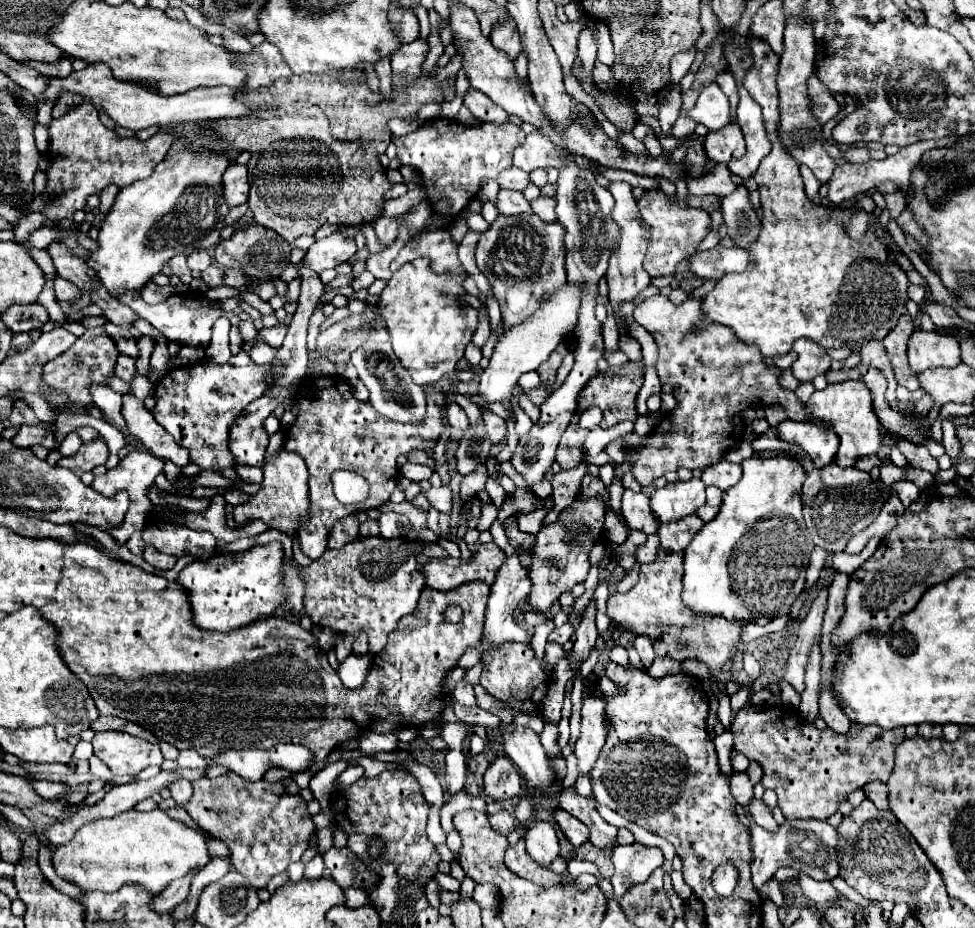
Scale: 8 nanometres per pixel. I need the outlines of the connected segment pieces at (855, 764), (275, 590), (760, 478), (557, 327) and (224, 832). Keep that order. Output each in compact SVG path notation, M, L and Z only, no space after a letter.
M744 706L736 712L732 730L734 748L762 766L762 786L778 794L778 808L786 820L826 820L850 792L874 780L886 782L894 768L894 750L904 740L904 728L884 730L852 724L844 736L830 728L818 730L804 724L800 714L788 706L764 710Z
M268 542L254 546L246 552L226 552L212 556L210 560L190 562L176 578L188 594L192 608L192 622L210 632L232 632L270 616L284 600L282 588L282 544Z
M752 456L742 462L742 478L724 492L724 502L716 520L704 524L698 536L684 550L682 602L694 614L722 616L738 624L768 624L784 616L794 598L804 590L806 568L814 544L806 542L806 526L802 518L802 482L806 478L800 462L792 456L760 458Z
M564 284L528 320L524 320L524 324L510 328L508 332L504 332L498 338L490 364L480 376L478 396L484 398L484 402L486 402L482 408L488 408L494 402L506 402L506 404L518 408L518 404L514 404L514 400L512 400L514 384L518 382L518 378L524 372L536 370L544 360L548 360L548 356L556 348L556 344L572 332L572 328L576 326L578 308L580 308L580 288L576 288L574 284Z
M236 774L228 776L218 776L218 778L200 778L192 782L194 786L194 796L192 800L184 806L184 810L198 822L200 828L228 844L232 860L236 870L252 884L252 888L266 888L268 880L288 868L288 864L298 862L304 850L308 848L310 836L314 834L314 824L310 814L306 812L306 802L298 794L288 794L286 786L282 782L248 782Z

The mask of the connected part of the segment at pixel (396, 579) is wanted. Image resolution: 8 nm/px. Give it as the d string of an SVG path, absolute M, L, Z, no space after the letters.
M370 536L354 540L340 552L326 550L318 560L302 568L302 578L306 582L306 614L316 626L340 634L358 636L366 632L370 646L368 654L380 654L388 634L396 630L398 620L416 610L424 588L424 574L418 570L420 566L416 560L422 548L422 544L400 544L392 552L386 552L386 542L378 536Z

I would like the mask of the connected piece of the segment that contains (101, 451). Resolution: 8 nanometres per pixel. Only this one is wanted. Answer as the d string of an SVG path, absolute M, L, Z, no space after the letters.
M100 438L94 442L82 444L74 456L58 460L56 466L64 466L72 470L76 476L82 476L84 472L90 472L94 466L106 464L106 460L108 460L108 448L106 448L106 442Z

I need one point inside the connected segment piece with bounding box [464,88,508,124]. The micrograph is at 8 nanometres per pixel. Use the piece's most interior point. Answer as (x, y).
(481, 106)

